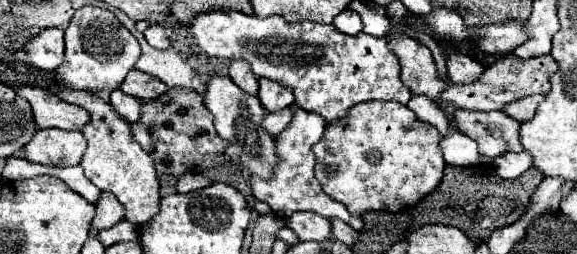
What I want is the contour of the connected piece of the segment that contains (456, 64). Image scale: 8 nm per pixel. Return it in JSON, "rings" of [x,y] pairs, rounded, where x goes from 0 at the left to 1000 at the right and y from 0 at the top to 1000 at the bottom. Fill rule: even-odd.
{"rings":[[[776,209],[773,217],[773,272],[776,272],[776,311],[783,327],[818,327],[832,303],[839,264],[815,232],[811,217],[801,209]]]}

